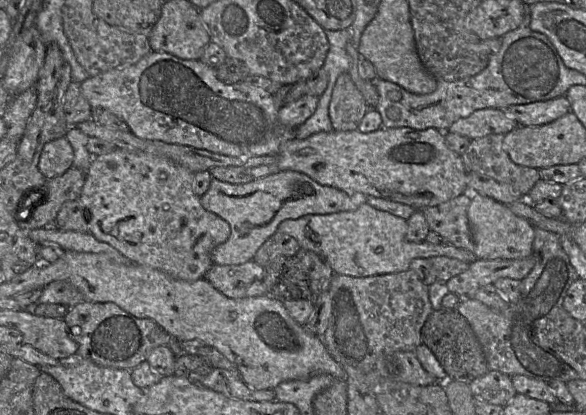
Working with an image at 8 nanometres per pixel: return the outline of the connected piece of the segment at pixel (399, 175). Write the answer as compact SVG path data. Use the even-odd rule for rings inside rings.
M381 127L369 133L363 133L357 129L352 131L332 130L318 132L304 139L292 137L277 153L275 163L249 169L255 179L280 171L297 171L304 173L321 185L340 189L347 194L363 193L366 196L384 198L409 205L416 211L446 202L463 193L474 193L468 190L468 171L461 156L447 146L444 132L435 128L418 130L409 127Z

